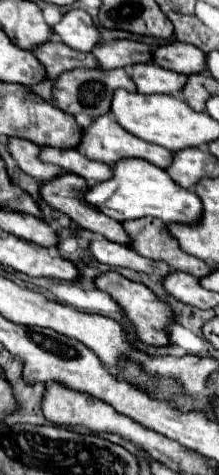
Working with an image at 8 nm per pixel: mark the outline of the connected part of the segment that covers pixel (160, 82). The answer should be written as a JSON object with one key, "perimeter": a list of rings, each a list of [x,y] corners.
{"perimeter":[[[136,63],[132,69],[128,69],[130,79],[136,83],[138,93],[178,93],[184,83],[186,75],[156,67],[154,63]]]}

